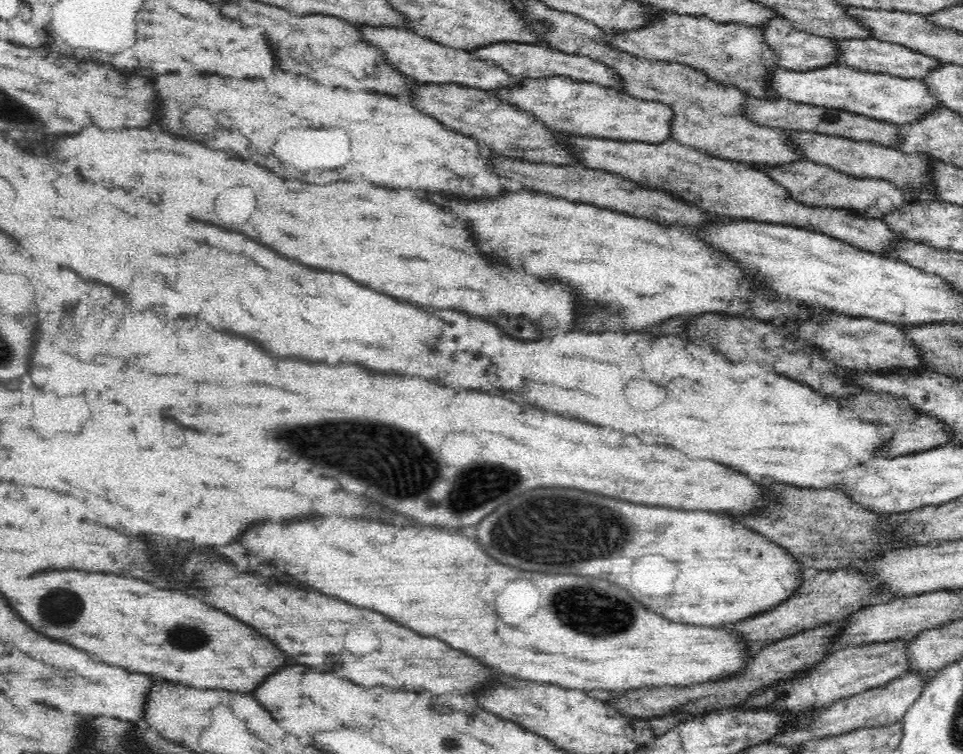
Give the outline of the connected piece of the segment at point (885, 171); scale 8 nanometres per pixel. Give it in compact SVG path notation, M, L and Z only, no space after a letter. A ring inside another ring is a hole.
M788 131L790 137L804 149L808 160L832 167L837 171L863 179L882 179L894 183L904 192L909 192L908 200L915 202L940 202L938 197L938 185L934 179L932 164L938 158L930 154L908 154L894 147L887 147L880 143L859 141L832 135Z

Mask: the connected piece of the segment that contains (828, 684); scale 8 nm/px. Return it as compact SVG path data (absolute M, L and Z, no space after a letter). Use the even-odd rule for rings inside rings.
M897 638L834 650L832 654L828 654L828 658L824 658L824 662L818 662L814 670L810 670L806 676L770 688L738 707L768 706L799 713L808 710L810 706L824 707L838 699L849 698L860 692L876 689L878 686L886 686L912 670L908 648L910 648L910 639Z

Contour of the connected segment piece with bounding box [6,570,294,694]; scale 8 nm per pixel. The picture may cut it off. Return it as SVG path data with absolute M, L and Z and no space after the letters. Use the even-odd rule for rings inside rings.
M60 570L56 574L36 574L36 578L20 578L18 586L14 586L14 592L6 596L8 602L12 602L12 606L16 606L20 614L24 614L24 620L30 626L34 626L34 630L40 630L50 638L72 642L74 646L88 650L88 654L96 654L100 660L108 664L122 668L126 666L126 670L130 672L158 674L168 682L186 682L188 686L200 690L228 690L254 694L266 682L268 676L272 676L280 668L294 664L294 660L288 654L284 654L268 636L260 634L256 628L232 616L226 616L216 608L210 608L196 598L172 590L158 590L142 580ZM274 654L274 662L268 662L266 666L258 664L260 658L270 660L270 656Z

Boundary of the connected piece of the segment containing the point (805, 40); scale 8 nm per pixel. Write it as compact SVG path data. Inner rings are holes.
M780 17L772 18L771 24L762 30L766 33L766 39L768 39L772 51L778 55L778 63L782 68L808 72L808 70L826 68L826 66L840 63L842 51L840 51L840 41L836 37L808 33L808 31L801 30L798 26L795 26L794 22Z

